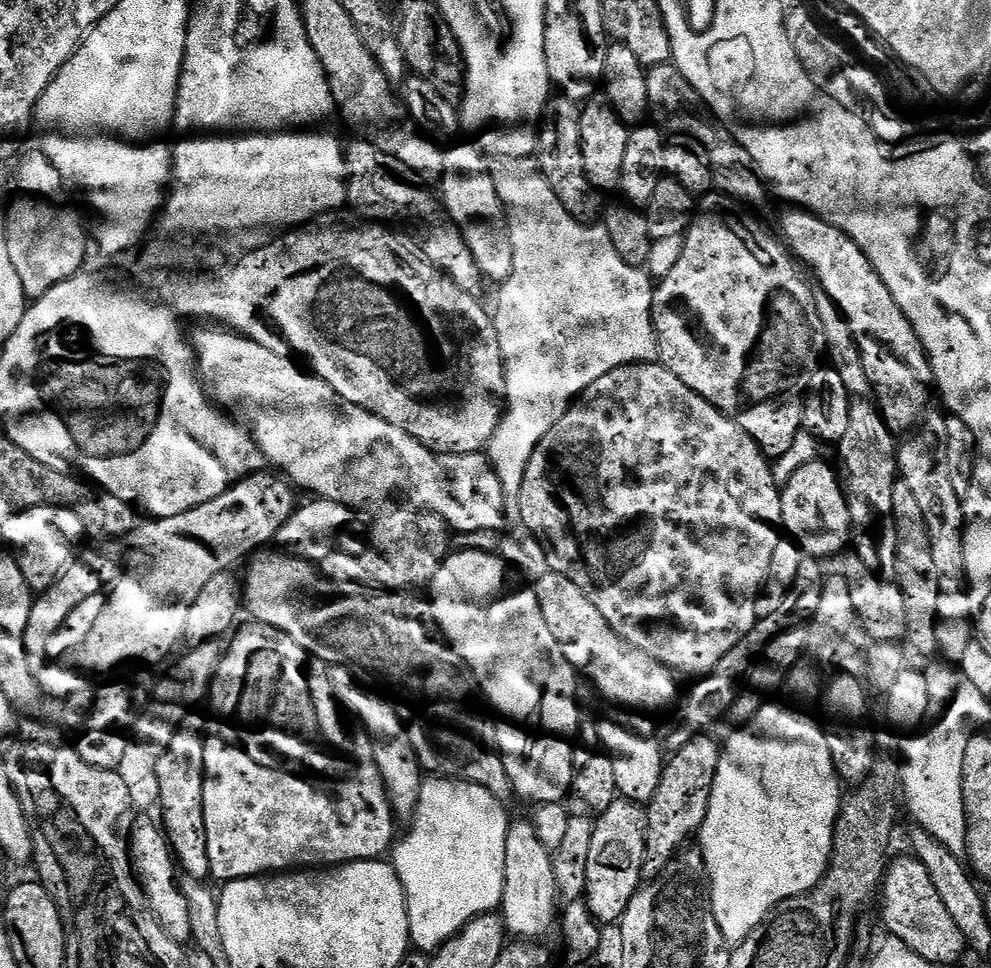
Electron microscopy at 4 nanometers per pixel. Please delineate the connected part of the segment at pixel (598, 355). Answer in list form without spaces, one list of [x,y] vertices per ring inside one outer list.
[[[500,158],[495,163],[496,169],[491,169],[490,175],[506,217],[512,269],[497,287],[500,289],[496,292],[496,312],[492,316],[504,364],[502,396],[508,399],[508,408],[506,404],[486,445],[487,459],[493,465],[531,456],[540,439],[555,426],[561,409],[585,392],[590,381],[641,359],[640,332],[647,333],[652,323],[654,291],[647,271],[627,264],[616,253],[604,227],[591,228],[591,223],[575,220],[568,213],[531,159]]]

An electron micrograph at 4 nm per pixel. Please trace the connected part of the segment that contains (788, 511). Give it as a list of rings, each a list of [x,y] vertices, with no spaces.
[[[820,460],[800,462],[780,488],[779,523],[782,528],[784,524],[785,530],[789,532],[785,533],[805,557],[825,558],[838,555],[843,548],[845,551],[853,523],[837,469]]]

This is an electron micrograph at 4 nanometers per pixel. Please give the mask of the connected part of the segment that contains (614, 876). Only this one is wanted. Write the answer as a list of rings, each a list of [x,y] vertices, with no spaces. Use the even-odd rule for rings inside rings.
[[[623,798],[615,799],[591,829],[589,856],[585,860],[583,899],[593,919],[601,925],[619,922],[634,894],[642,887],[645,835],[645,809]]]

